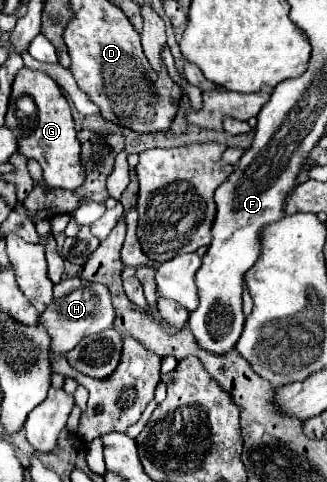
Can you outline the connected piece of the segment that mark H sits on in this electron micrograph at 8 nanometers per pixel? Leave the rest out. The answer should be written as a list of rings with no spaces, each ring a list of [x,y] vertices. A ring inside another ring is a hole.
[[[70,278],[62,280],[54,286],[54,300],[52,304],[40,314],[38,320],[48,336],[50,336],[50,352],[54,354],[66,354],[70,348],[82,340],[82,336],[88,336],[90,332],[102,332],[106,328],[112,328],[114,322],[114,308],[110,302],[110,292],[106,290],[104,284],[88,282],[82,278]]]

